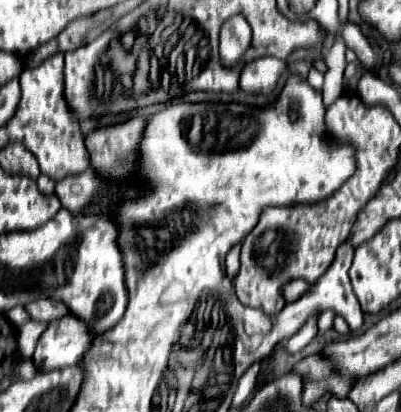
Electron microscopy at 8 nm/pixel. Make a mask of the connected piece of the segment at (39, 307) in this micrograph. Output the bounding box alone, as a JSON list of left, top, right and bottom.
[26,297,70,323]

